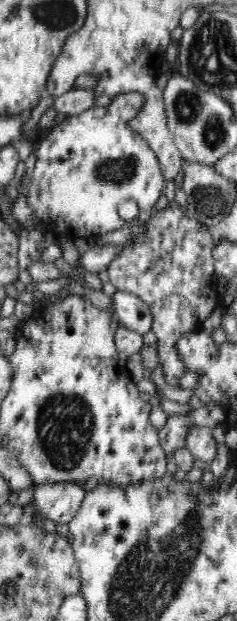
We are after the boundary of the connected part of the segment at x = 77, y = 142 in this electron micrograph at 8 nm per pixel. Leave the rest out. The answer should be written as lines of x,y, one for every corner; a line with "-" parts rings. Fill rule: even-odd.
128,92
113,96
108,107
94,107
76,115
65,115
62,123
54,126
52,131
36,147
36,165
29,185
29,203
42,221
42,228
62,239
75,240
100,236
124,227
140,226
155,213
154,206
162,197
166,188
159,161
141,134
132,131
129,121
137,116
144,105
142,92
-
131,200
138,206
138,215
130,221
124,221
118,214
121,204

